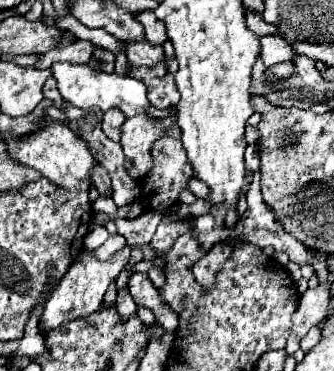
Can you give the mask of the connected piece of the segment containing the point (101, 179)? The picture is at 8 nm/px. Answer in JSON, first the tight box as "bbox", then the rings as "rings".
{"bbox":[92,165,112,195],"rings":[[[102,165],[94,167],[94,171],[92,171],[92,181],[94,181],[94,187],[96,187],[100,193],[106,193],[106,195],[112,193],[110,175],[108,175],[108,171],[106,171]]]}

